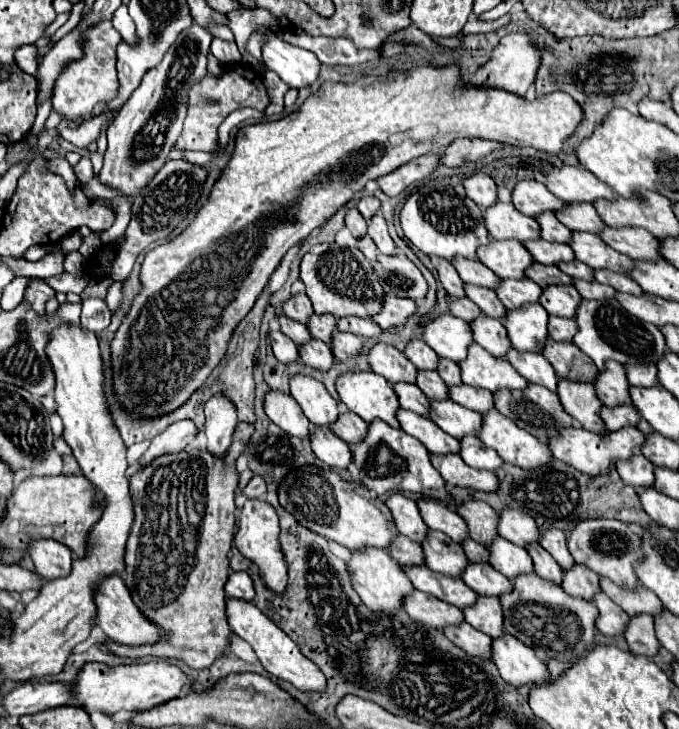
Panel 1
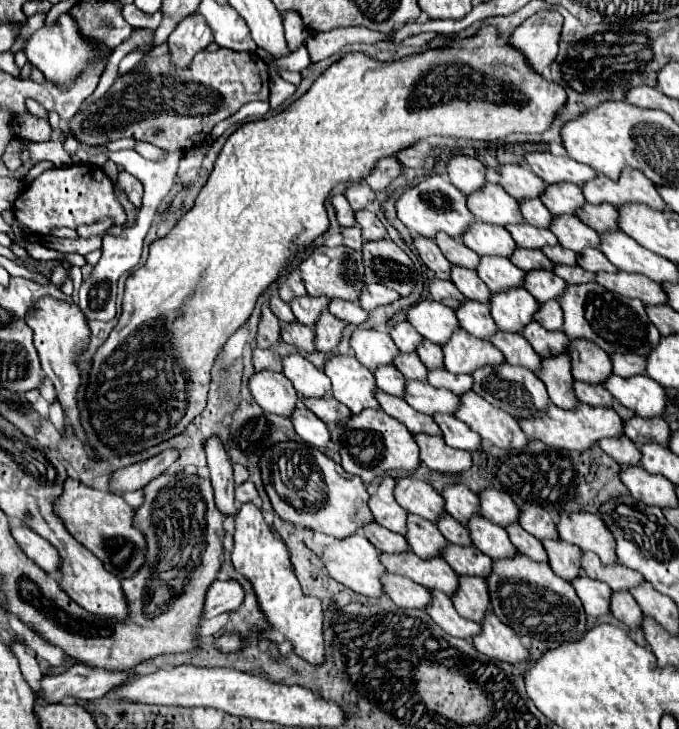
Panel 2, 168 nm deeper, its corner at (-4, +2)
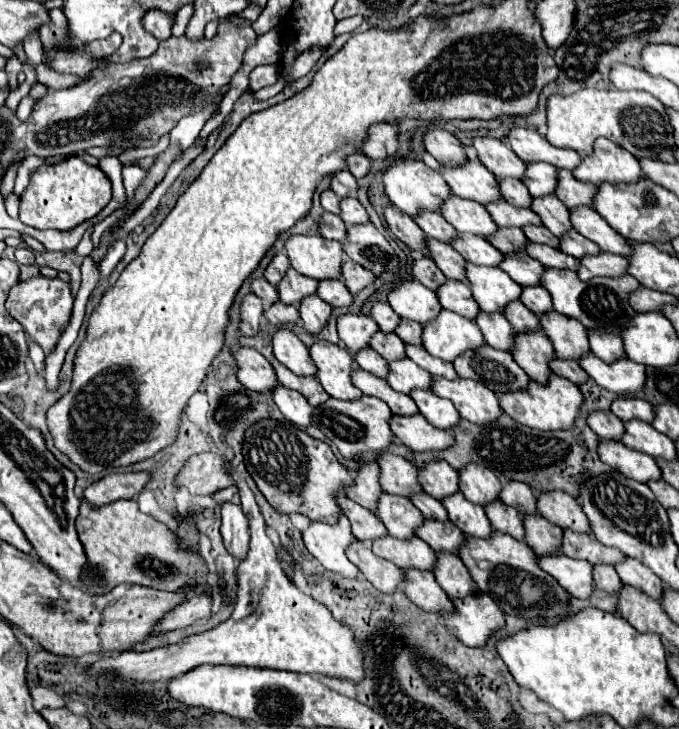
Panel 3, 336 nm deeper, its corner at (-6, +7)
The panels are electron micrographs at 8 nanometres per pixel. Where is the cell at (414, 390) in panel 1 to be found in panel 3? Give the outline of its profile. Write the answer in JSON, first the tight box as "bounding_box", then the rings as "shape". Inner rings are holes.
{"bounding_box":[354,348,388,378],"shape":[[[364,348],[364,352],[358,352],[354,358],[356,358],[356,364],[362,370],[366,370],[366,372],[378,376],[378,378],[388,376],[388,364],[386,364],[386,360],[376,350]]]}

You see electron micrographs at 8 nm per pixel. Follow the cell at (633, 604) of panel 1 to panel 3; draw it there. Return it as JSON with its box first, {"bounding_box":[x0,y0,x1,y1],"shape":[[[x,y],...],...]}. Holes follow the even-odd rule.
{"bounding_box":[562,530,624,564],"shape":[[[564,530],[564,540],[562,540],[562,552],[570,558],[576,560],[586,560],[590,564],[618,564],[618,560],[624,560],[624,554],[618,552],[616,548],[608,548],[600,544],[594,536],[590,534],[578,534]]]}

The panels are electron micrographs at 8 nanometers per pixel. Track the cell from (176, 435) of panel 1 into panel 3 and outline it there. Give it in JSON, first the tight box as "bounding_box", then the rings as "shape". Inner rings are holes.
{"bounding_box":[84,472,150,506],"shape":[[[116,472],[100,478],[92,486],[84,490],[84,498],[90,504],[102,506],[108,502],[116,502],[120,498],[134,498],[142,492],[150,476],[146,472]]]}

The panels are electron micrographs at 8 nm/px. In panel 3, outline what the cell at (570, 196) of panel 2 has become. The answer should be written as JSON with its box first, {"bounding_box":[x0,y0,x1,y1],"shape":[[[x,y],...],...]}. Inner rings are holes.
{"bounding_box":[522,162,558,196],"shape":[[[546,162],[528,164],[526,176],[522,178],[532,196],[552,196],[558,184],[558,168]]]}

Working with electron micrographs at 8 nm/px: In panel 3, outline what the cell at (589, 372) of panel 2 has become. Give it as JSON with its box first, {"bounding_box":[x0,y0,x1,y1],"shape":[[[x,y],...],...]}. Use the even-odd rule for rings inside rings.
{"bounding_box":[540,312,590,360],"shape":[[[548,312],[540,316],[540,326],[552,340],[556,358],[560,360],[580,360],[580,356],[590,354],[588,330],[574,318],[562,316],[558,312]]]}

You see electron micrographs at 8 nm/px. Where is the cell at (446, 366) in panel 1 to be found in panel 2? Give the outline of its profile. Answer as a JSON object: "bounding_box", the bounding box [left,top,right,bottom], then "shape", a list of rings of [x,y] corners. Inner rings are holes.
{"bounding_box":[416,339,442,369],"shape":[[[422,339],[416,347],[416,353],[420,357],[420,361],[428,367],[428,369],[440,369],[442,365],[442,349],[434,343],[430,343],[428,339]]]}

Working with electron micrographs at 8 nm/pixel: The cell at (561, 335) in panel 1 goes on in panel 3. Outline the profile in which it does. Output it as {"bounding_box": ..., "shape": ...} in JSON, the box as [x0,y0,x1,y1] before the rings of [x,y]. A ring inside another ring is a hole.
{"bounding_box":[520,286,552,316],"shape":[[[542,286],[522,288],[520,302],[522,302],[528,310],[532,310],[536,316],[542,316],[544,312],[550,312],[550,310],[552,310],[552,296],[550,296],[548,290],[542,288]]]}

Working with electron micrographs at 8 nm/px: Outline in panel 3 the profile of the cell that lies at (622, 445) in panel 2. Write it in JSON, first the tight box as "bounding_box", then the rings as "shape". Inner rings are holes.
{"bounding_box":[588,412,624,440],"shape":[[[592,412],[588,416],[588,426],[598,434],[600,440],[620,440],[624,434],[624,422],[612,412]]]}

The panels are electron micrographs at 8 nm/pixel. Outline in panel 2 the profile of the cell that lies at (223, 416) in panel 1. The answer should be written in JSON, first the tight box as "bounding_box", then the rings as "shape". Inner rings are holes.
{"bounding_box":[206,437,236,515],"shape":[[[210,437],[206,441],[208,467],[212,473],[212,489],[216,507],[224,515],[236,515],[234,507],[234,479],[232,479],[232,461],[224,451],[218,437]]]}

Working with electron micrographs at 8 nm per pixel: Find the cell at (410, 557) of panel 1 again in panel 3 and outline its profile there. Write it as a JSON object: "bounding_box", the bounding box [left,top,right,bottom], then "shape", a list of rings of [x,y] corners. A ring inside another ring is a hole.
{"bounding_box":[336,496,388,540],"shape":[[[338,496],[336,500],[338,500],[342,512],[348,516],[348,520],[352,524],[352,532],[358,540],[376,540],[376,538],[388,536],[386,528],[380,524],[376,514],[372,514],[370,510],[362,508],[360,504],[348,500],[346,496]]]}

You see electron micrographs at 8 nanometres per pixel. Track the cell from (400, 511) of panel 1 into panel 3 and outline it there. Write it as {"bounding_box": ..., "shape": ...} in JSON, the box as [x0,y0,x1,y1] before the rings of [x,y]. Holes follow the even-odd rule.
{"bounding_box":[346,464,382,512],"shape":[[[364,464],[358,468],[354,484],[350,484],[346,490],[346,496],[360,506],[376,512],[376,500],[380,498],[382,488],[380,488],[380,468],[378,464]]]}

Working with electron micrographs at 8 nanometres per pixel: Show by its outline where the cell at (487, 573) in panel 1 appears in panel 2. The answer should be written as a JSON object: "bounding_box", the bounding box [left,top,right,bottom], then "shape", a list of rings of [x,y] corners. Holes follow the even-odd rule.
{"bounding_box":[442,543,492,577],"shape":[[[448,543],[442,551],[442,559],[458,573],[458,575],[478,575],[486,577],[492,569],[492,559],[482,555],[474,547],[462,547]]]}

